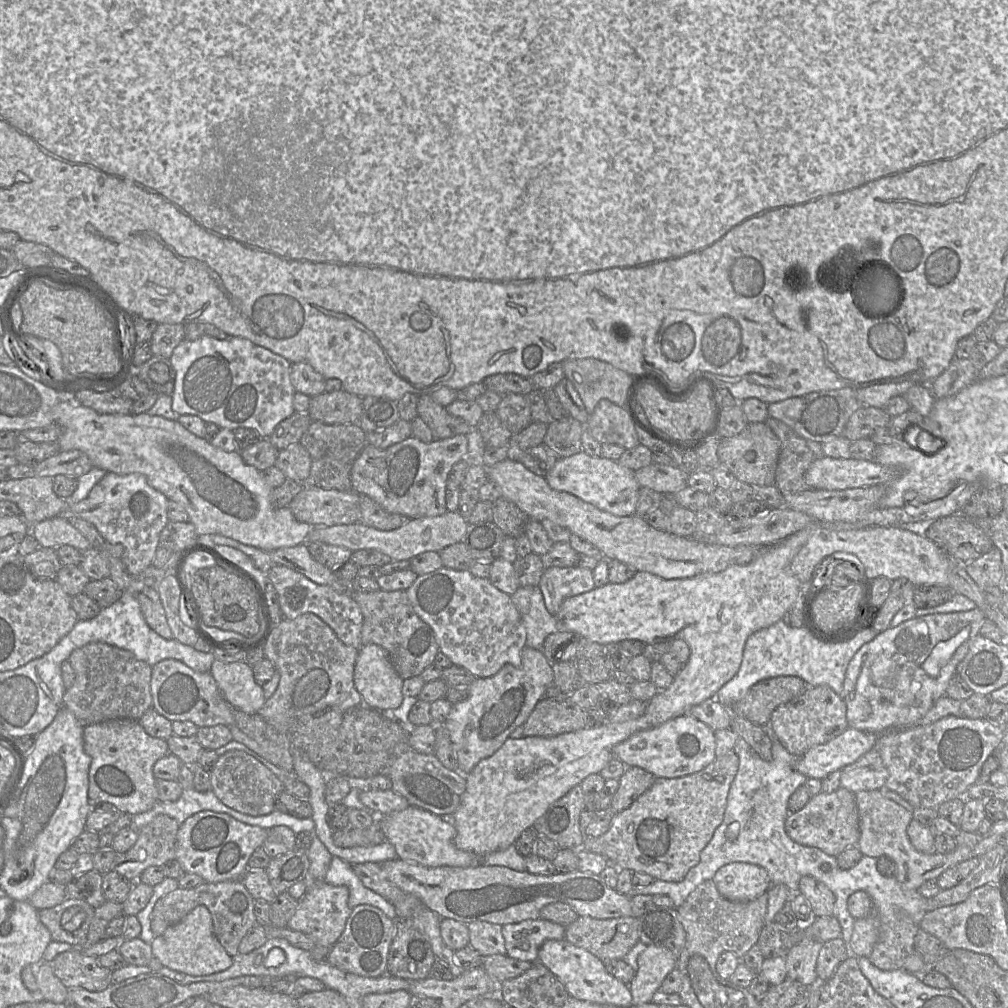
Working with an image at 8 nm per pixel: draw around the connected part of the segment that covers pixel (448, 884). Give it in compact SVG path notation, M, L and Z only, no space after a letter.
M399 858L385 861L381 870L402 891L415 896L441 919L469 924L485 921L498 925L539 919L541 909L551 903L569 905L579 916L612 919L633 916L631 897L610 888L599 875L575 870L553 875L516 871L506 866L479 864L471 867L426 867Z

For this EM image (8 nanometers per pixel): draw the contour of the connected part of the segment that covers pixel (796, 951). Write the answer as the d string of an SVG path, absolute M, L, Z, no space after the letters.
M802 939L792 945L785 957L787 977L810 989L817 980L816 963L822 945L822 942L812 939Z

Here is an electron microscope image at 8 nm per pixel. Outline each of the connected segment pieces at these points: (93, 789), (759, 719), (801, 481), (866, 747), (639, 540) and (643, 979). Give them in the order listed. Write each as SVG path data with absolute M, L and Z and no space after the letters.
M108 720L108 721L104 721L101 723L87 725L84 727L84 730L83 730L83 740L84 740L84 750L91 757L91 764L90 764L90 769L89 769L89 788L88 788L88 798L89 798L89 801L91 803L91 809L92 809L92 803L107 802L107 803L110 803L113 806L115 806L117 812L127 813L127 814L133 816L133 815L136 815L139 813L147 812L154 807L154 805L159 801L159 798L158 798L158 791L157 791L157 787L156 787L156 780L157 779L155 778L155 776L153 774L153 766L157 760L159 760L160 758L164 757L165 755L167 755L169 753L169 747L168 747L167 740L150 736L148 733L146 733L144 728L136 720Z
M778 676L759 681L753 685L744 698L729 707L732 715L743 717L760 726L768 726L772 713L779 706L786 704L800 696L808 686L796 676Z
M768 417L766 423L780 440L775 486L783 496L812 489L806 484L805 474L816 457L807 440L780 420Z
M848 727L836 738L795 759L795 769L808 779L823 780L830 773L841 771L856 762L874 748L878 735Z
M506 459L486 468L489 480L500 488L502 497L515 503L532 520L550 520L597 547L606 560L622 562L636 572L648 572L664 579L691 578L721 572L733 565L748 564L761 552L761 548L769 547L729 547L705 542L698 537L681 537L669 531L656 530L641 516L616 516L569 493L552 489L545 477L529 471L519 461Z
M648 945L638 957L638 970L629 984L633 1005L652 1002L654 993L676 966L677 958L670 950Z

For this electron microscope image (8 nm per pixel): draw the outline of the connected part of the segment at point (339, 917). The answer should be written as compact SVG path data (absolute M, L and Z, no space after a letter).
M325 881L308 884L308 888L299 901L287 928L309 935L314 940L310 954L315 961L325 961L332 946L337 942L345 929L351 908L348 905L349 889L346 886L333 886Z

